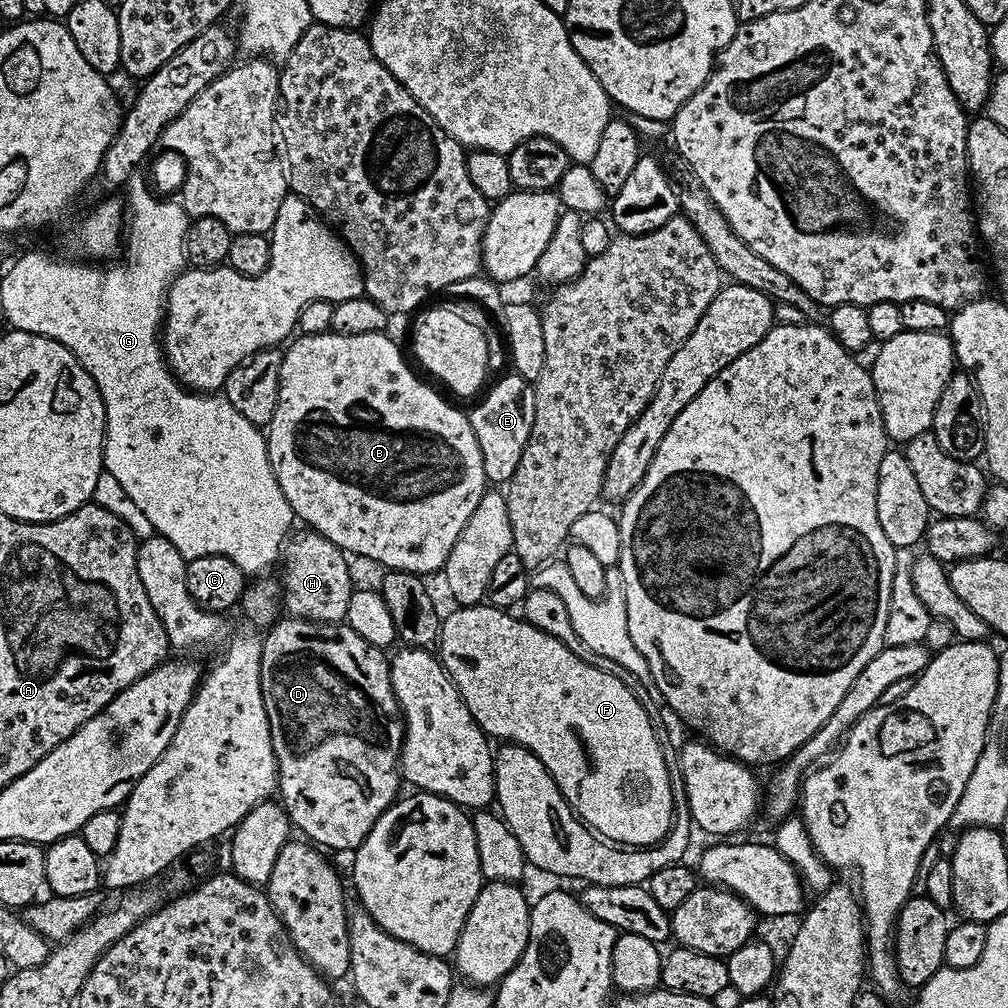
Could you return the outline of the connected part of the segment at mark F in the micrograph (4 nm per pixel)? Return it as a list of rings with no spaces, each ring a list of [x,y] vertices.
[[[487,602],[456,606],[453,609],[449,616],[443,617],[440,625],[438,659],[454,682],[462,702],[466,702],[466,710],[470,710],[474,722],[484,732],[484,735],[496,742],[521,744],[523,748],[536,755],[553,776],[554,782],[557,783],[576,816],[591,828],[597,837],[616,846],[647,848],[659,844],[667,836],[668,831],[672,829],[670,778],[668,777],[667,759],[663,756],[662,746],[659,745],[651,719],[638,702],[638,698],[634,698],[634,694],[630,694],[630,690],[626,690],[626,686],[622,686],[622,682],[618,682],[618,678],[610,678],[610,674],[602,674],[602,670],[594,670],[594,666],[582,662],[582,658],[570,654],[570,650],[566,650],[566,646],[562,646],[562,642],[558,642],[558,638],[546,634],[542,629],[536,628],[519,615],[516,615],[517,617],[511,616],[511,611],[493,607]]]

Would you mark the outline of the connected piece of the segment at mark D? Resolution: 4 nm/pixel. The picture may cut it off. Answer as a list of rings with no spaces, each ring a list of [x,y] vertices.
[[[280,618],[265,632],[268,633],[263,633],[260,646],[260,685],[266,706],[266,718],[270,722],[270,742],[274,746],[279,803],[283,804],[286,814],[292,819],[293,829],[301,837],[311,841],[313,845],[319,846],[329,853],[355,853],[356,849],[362,846],[366,834],[370,834],[374,822],[378,822],[382,813],[390,805],[396,803],[398,799],[396,791],[399,790],[400,784],[402,785],[400,750],[404,747],[404,718],[394,694],[389,657],[386,655],[385,649],[370,646],[370,642],[366,642],[366,638],[362,638],[362,634],[354,634],[354,630],[346,622],[316,624],[313,620]]]

